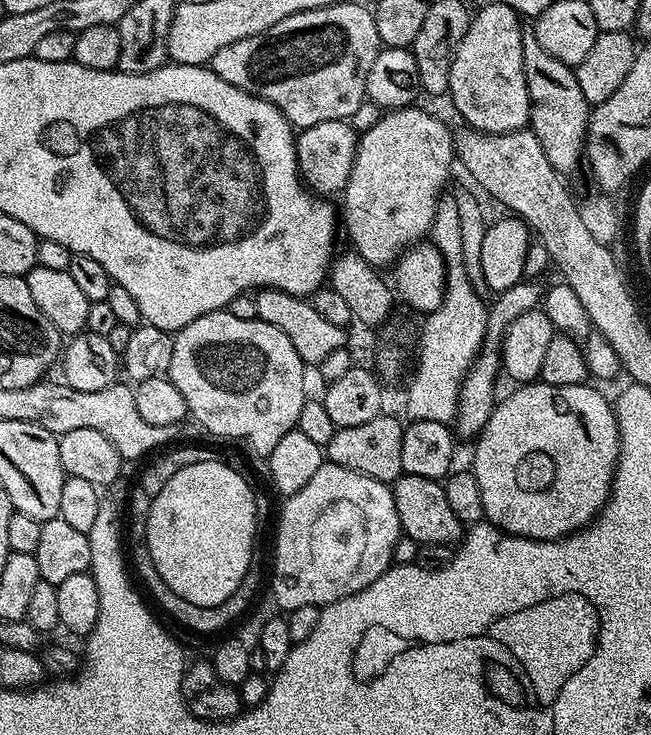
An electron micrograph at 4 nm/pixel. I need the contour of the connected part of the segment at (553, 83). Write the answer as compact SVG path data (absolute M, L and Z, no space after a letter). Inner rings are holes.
M532 30L524 33L522 66L526 90L532 100L530 130L538 142L542 142L542 150L546 150L546 158L550 158L556 171L569 174L585 159L590 115L588 99L582 94L582 86L578 86L576 69L566 62L558 62L554 54L542 47L542 42L538 42L536 33Z

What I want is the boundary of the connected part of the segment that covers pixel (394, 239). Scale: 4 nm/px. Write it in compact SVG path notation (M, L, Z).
M413 106L410 108L398 108L388 110L383 113L381 120L376 120L369 126L365 132L361 131L358 136L356 146L356 157L354 158L354 166L350 170L350 178L346 182L346 186L342 190L344 196L344 212L342 208L342 228L348 231L348 244L360 255L365 261L376 270L395 265L396 261L412 247L413 244L419 244L431 233L432 223L434 222L434 214L436 213L436 203L438 198L445 191L444 183L448 180L448 171L451 170L452 164L454 168L454 136L448 128L436 116L431 116L426 109L421 106Z

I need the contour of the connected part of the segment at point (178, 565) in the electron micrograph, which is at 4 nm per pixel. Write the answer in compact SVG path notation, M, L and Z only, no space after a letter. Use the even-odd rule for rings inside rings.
M215 458L199 460L182 470L178 470L178 474L174 474L174 478L170 478L170 482L166 482L166 486L162 486L162 490L151 501L152 505L150 506L146 529L146 543L150 550L150 558L162 578L162 582L166 582L166 586L170 586L170 590L174 590L174 594L180 594L182 598L186 598L186 602L211 605L226 602L226 598L230 594L234 594L238 581L243 578L246 566L253 563L254 560L252 543L256 540L256 496L252 493L251 486L244 481L243 474L235 472L230 465L223 464L222 461L215 460Z

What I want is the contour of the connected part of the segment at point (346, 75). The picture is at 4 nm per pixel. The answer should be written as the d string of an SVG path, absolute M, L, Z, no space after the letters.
M333 2L325 8L290 14L290 18L282 18L278 26L270 26L270 30L262 34L222 46L222 50L214 54L210 67L218 78L222 78L222 82L230 82L230 86L238 86L250 95L270 102L287 118L293 129L303 130L318 126L318 122L352 118L360 103L365 103L366 78L381 47L376 17L371 7Z

